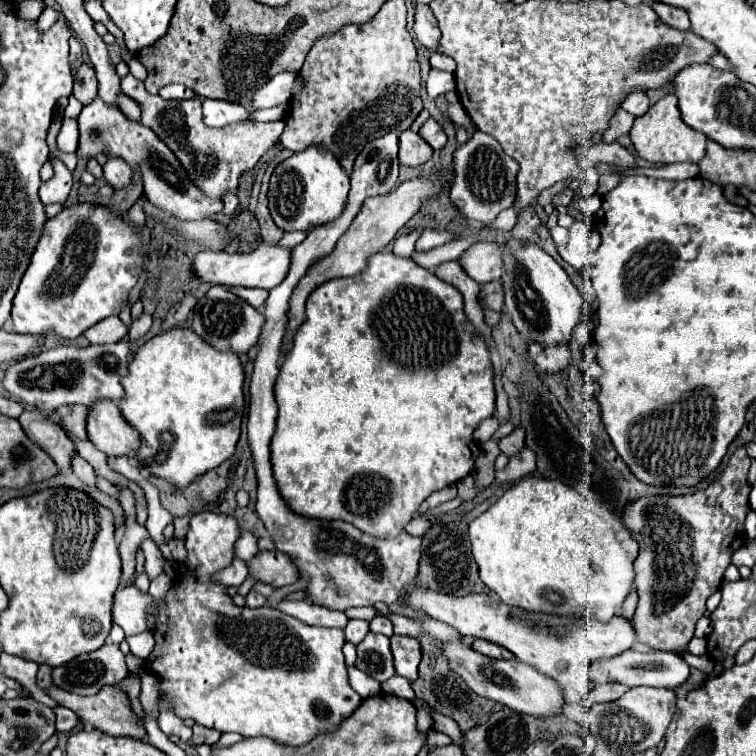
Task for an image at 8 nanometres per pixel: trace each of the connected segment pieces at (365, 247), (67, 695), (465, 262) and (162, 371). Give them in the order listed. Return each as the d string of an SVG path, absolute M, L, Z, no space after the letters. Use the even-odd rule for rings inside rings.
M412 178L412 180L402 182L390 194L386 194L386 196L374 196L374 198L368 198L364 202L362 210L356 214L354 222L350 224L350 228L346 230L346 234L338 240L338 244L334 246L334 250L326 258L320 258L306 272L306 278L302 278L302 282L298 282L298 286L294 288L292 298L290 298L290 308L288 308L288 324L286 324L286 338L282 342L282 352L288 352L292 348L292 338L296 334L298 326L304 322L304 304L306 304L306 298L310 296L310 292L316 290L320 284L324 284L328 280L360 274L368 266L368 258L372 254L380 252L384 246L388 246L396 238L396 232L418 212L420 202L424 198L430 198L430 196L438 194L438 190L440 190L440 184L434 184L430 180Z
M50 686L48 690L44 690L50 698L54 698L60 706L66 706L70 708L72 712L76 712L80 716L82 722L86 724L92 724L94 728L106 732L106 734L112 734L112 736L130 736L130 738L146 738L146 730L142 728L140 720L134 718L130 706L128 706L128 696L120 690L118 692L118 686L104 686L98 694L94 696L78 696L78 694L72 694L72 692L66 692L58 686Z
M478 242L460 256L460 264L466 274L478 284L498 280L502 276L502 250L506 246L498 242Z
M172 328L140 346L128 366L128 376L122 378L122 386L126 392L120 402L122 416L140 432L142 444L138 448L138 460L154 476L184 488L236 452L244 416L244 368L236 354L206 346L190 328Z

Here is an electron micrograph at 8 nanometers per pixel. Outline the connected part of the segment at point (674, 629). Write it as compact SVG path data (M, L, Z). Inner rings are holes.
M738 448L736 454L730 456L726 470L718 476L718 480L708 484L708 488L682 496L644 496L626 504L626 508L622 510L622 524L640 544L640 552L634 562L634 586L640 598L634 614L634 630L638 642L646 642L658 650L684 650L686 644L692 640L696 622L706 612L706 600L720 588L724 570L732 564L732 554L746 544L744 520L750 512L748 498L752 490L752 486L748 484L748 468L750 458L744 448Z

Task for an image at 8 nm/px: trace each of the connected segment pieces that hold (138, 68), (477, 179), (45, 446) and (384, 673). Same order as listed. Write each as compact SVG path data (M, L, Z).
M122 54L122 58L128 62L130 66L130 72L138 78L138 80L146 80L146 68L134 58L134 56L128 56L128 54Z
M476 130L472 138L454 152L454 178L450 184L450 200L462 216L488 226L504 208L516 200L518 164L502 150L496 138Z
M24 410L18 422L24 428L26 436L34 444L42 446L42 450L46 450L50 458L54 458L58 468L70 470L70 456L76 450L72 442L68 440L68 436L64 434L64 430L56 422L52 422L48 416L42 416L40 410L30 410L30 412Z
M368 632L366 638L358 644L356 668L378 682L384 682L390 676L394 676L396 670L394 670L394 658L390 652L388 638L382 634Z

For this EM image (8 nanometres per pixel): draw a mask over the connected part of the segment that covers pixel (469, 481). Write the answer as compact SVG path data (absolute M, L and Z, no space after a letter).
M468 476L466 480L458 482L456 486L458 486L458 496L460 496L462 500L472 500L472 498L476 498L476 494L478 494L478 490L476 490L476 486L474 486L474 476Z

